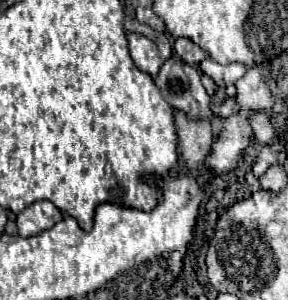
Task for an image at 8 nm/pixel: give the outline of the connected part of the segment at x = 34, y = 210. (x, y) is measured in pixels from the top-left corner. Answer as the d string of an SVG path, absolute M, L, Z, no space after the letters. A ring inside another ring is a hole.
M47 200L33 202L21 214L17 214L19 236L23 236L23 238L37 236L37 234L53 228L61 218L63 218L63 214L51 202L47 202Z

